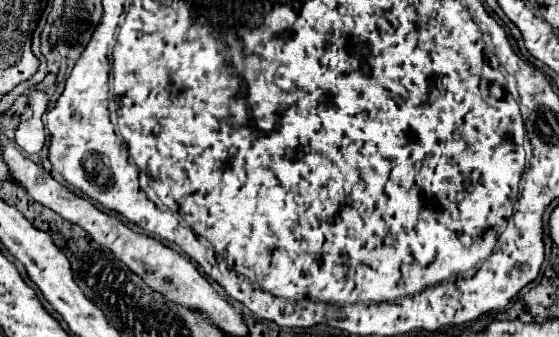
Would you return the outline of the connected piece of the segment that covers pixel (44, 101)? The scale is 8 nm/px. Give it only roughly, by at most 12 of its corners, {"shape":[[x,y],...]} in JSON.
{"shape":[[32,90],[30,106],[34,116],[42,116],[48,108],[48,96]]}

